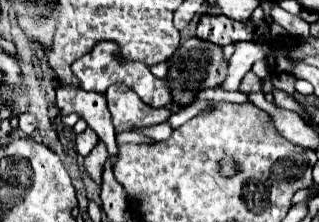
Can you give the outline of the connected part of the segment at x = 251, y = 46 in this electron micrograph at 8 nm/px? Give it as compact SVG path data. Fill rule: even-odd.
M238 42L232 58L228 60L228 76L222 82L222 88L238 90L244 74L252 68L256 60L264 60L264 56L266 56L266 46L260 46L260 42Z

